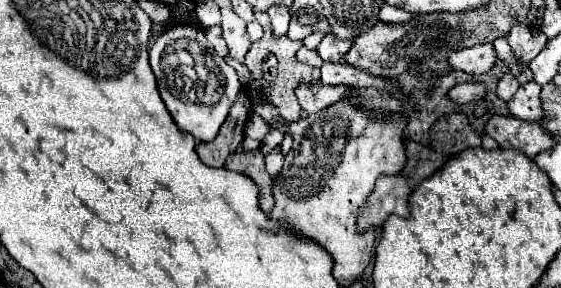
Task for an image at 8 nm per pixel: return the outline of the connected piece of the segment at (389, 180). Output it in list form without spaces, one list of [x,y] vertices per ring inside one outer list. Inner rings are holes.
[[[382,176],[374,192],[368,196],[366,206],[358,216],[358,232],[364,234],[368,230],[378,230],[390,214],[406,218],[408,210],[408,194],[410,188],[402,176]]]

